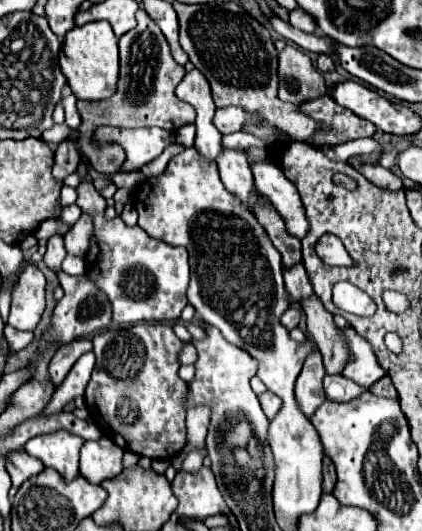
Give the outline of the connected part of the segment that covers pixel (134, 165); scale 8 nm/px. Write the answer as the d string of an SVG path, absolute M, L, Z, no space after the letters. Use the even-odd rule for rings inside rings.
M123 128L123 150L127 160L123 162L121 172L141 170L141 166L155 160L173 142L175 136L163 128Z

